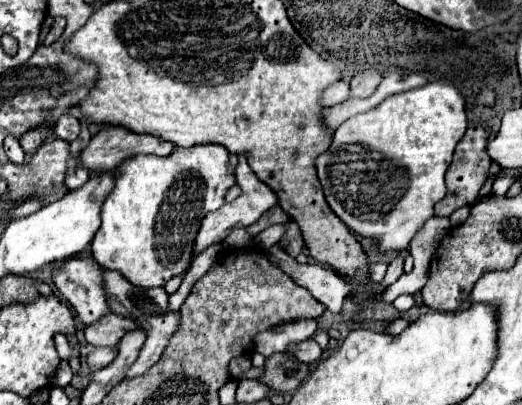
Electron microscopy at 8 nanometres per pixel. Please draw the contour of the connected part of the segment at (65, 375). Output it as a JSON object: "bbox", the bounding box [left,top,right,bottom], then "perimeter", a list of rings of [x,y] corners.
{"bbox":[54,362,72,386],"perimeter":[[[60,362],[58,370],[56,370],[56,376],[54,376],[54,386],[68,386],[72,380],[72,374],[70,374],[70,366],[68,362]]]}

